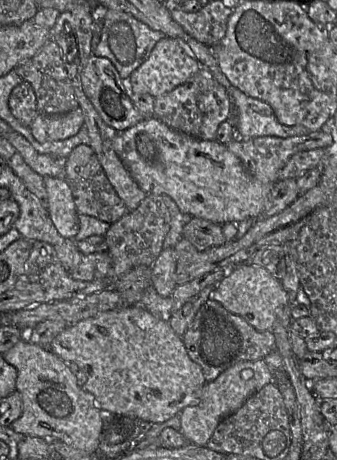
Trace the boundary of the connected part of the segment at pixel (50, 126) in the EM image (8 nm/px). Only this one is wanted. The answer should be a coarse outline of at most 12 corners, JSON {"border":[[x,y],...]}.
{"border":[[77,107],[37,114],[30,125],[39,143],[68,139],[84,123]]}

